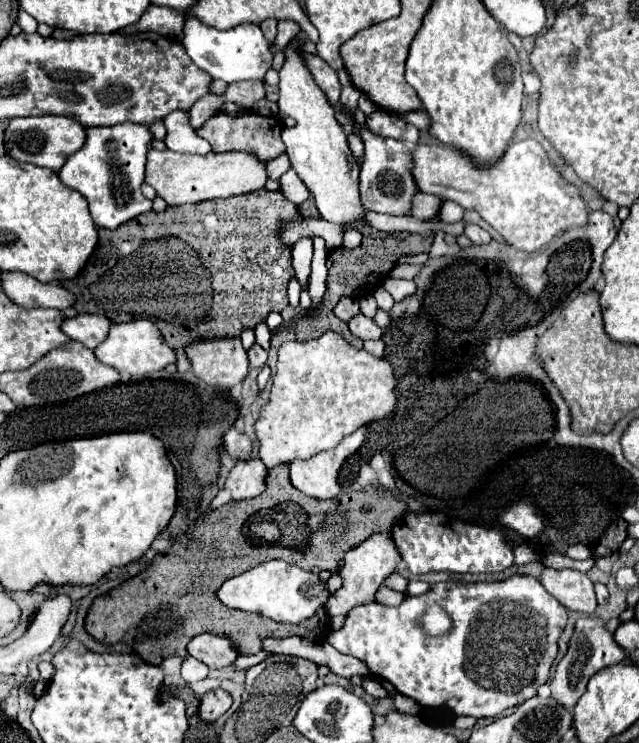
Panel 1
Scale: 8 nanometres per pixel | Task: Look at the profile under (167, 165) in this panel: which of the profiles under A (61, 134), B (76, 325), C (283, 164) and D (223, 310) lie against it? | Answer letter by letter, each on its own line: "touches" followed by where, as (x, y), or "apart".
A: apart
B: apart
C: touches (266, 171)
D: touches (216, 198)

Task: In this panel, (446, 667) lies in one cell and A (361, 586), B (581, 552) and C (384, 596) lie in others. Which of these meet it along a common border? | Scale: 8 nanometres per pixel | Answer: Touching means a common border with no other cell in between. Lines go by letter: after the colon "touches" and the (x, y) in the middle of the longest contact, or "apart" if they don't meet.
A: touches (359, 605)
B: apart
C: touches (393, 605)

